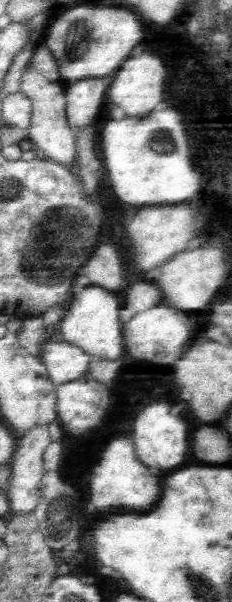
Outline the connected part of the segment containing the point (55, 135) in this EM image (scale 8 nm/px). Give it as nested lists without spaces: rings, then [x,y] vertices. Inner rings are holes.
[[[30,63],[22,74],[19,90],[31,101],[31,122],[26,139],[40,149],[50,160],[70,166],[75,159],[75,138],[65,116],[64,87],[59,82],[48,81]]]

